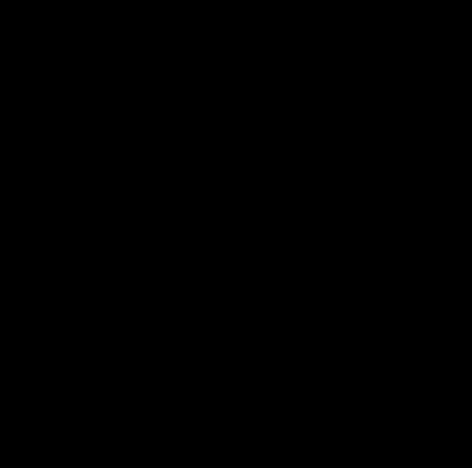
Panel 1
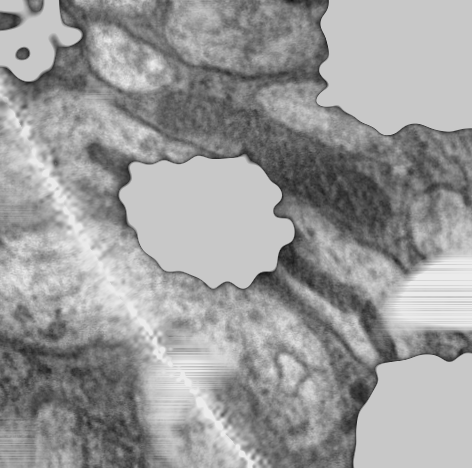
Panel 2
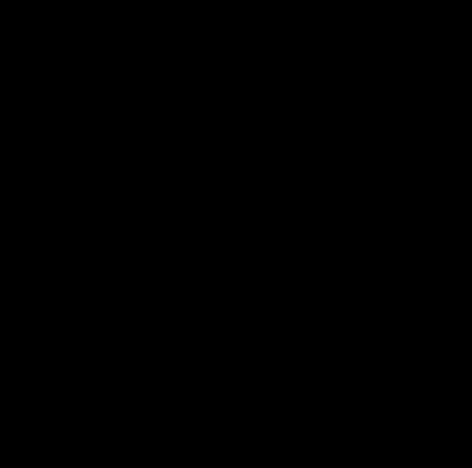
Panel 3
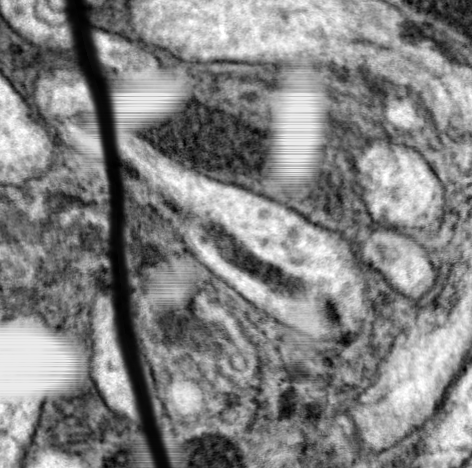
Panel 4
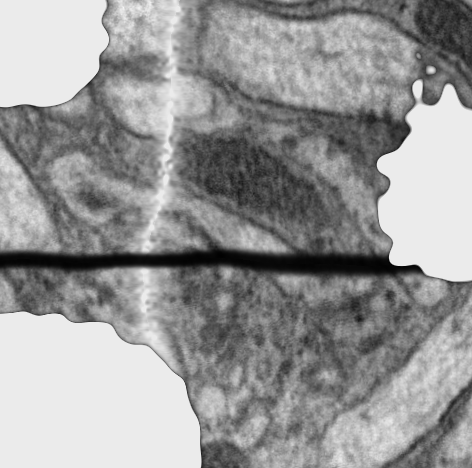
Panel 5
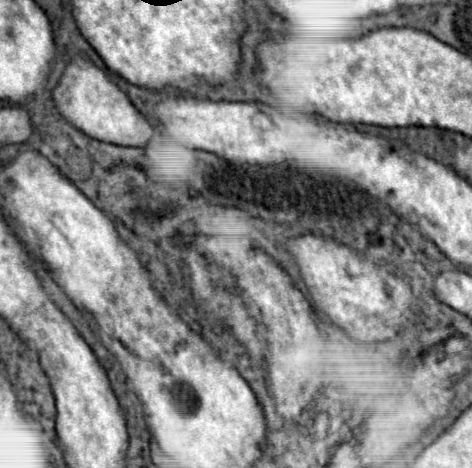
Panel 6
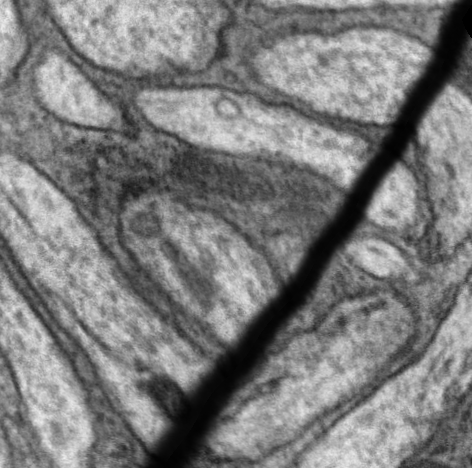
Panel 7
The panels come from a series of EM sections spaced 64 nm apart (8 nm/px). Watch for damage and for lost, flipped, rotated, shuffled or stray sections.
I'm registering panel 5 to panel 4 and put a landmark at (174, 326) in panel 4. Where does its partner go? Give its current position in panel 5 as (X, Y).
(214, 335)

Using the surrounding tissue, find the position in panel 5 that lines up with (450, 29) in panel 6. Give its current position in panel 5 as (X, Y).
(415, 19)

